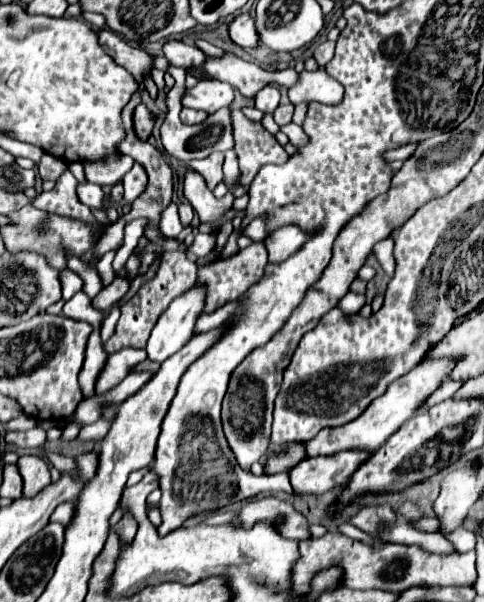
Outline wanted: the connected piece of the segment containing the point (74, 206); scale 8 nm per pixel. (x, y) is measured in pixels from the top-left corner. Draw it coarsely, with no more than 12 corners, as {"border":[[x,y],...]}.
{"border":[[70,170],[54,190],[32,200],[34,208],[90,224],[104,234],[104,226],[76,196]]}

